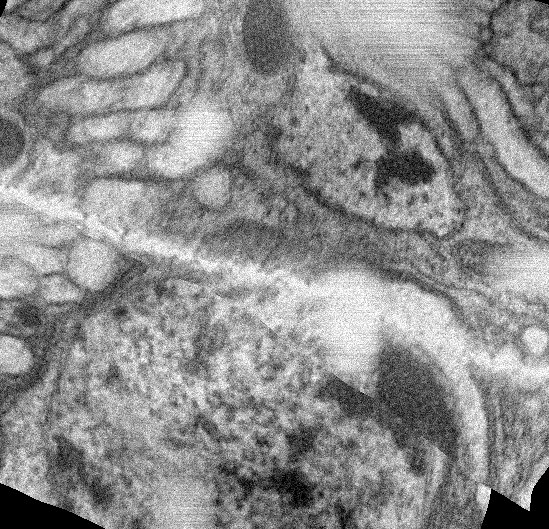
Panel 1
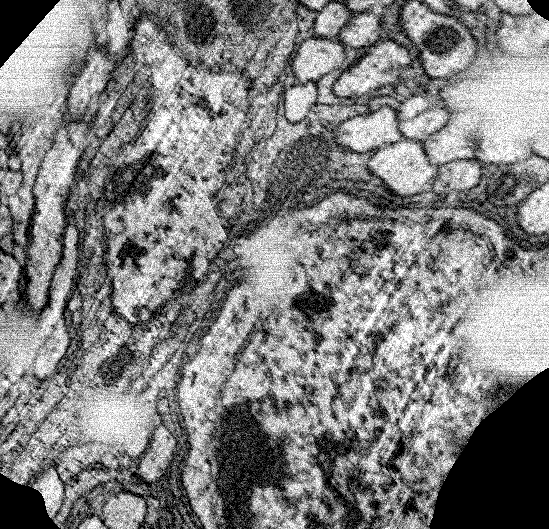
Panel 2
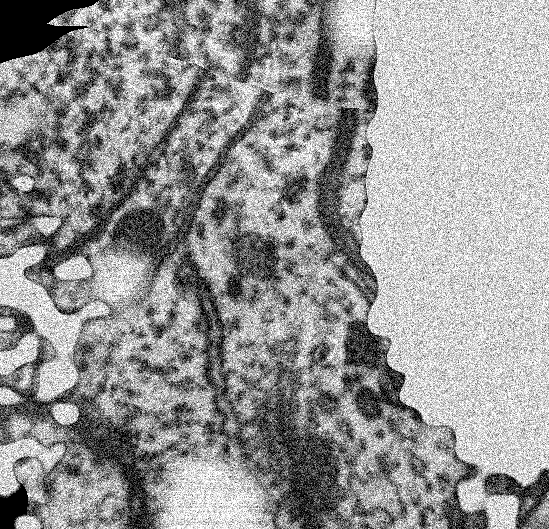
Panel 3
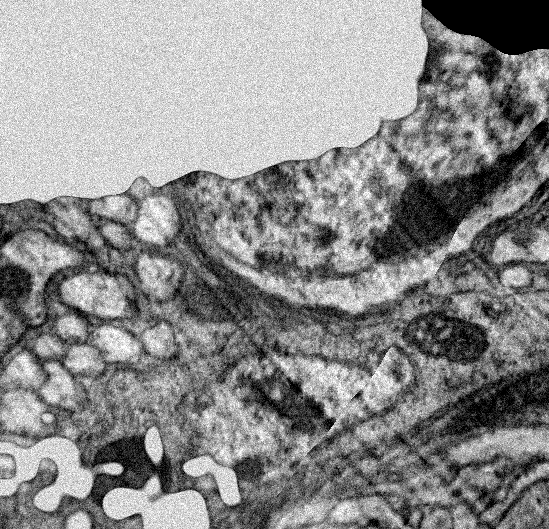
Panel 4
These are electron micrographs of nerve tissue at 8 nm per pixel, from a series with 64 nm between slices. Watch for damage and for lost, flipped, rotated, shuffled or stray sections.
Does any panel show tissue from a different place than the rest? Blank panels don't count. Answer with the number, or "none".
3

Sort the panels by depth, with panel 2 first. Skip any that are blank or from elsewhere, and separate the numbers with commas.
2, 1, 4

